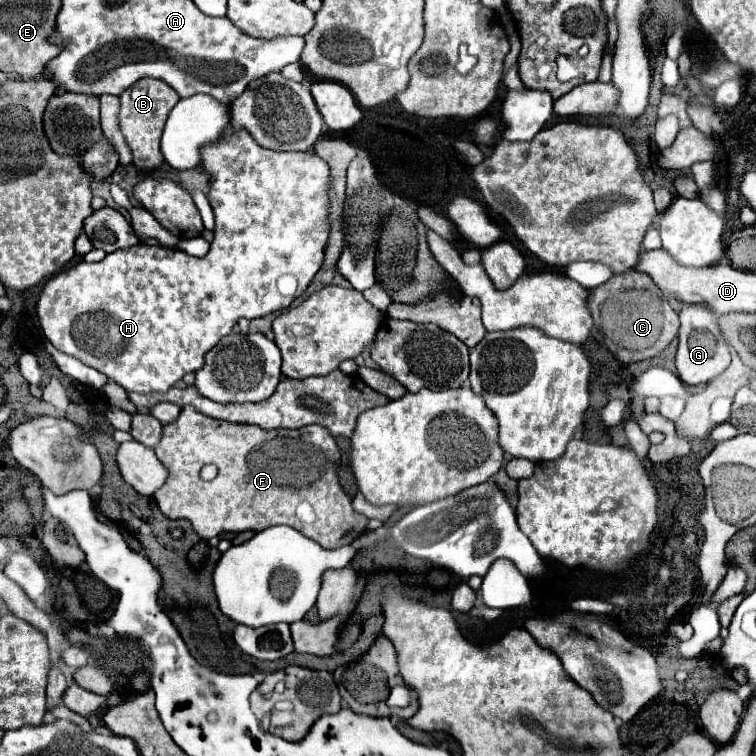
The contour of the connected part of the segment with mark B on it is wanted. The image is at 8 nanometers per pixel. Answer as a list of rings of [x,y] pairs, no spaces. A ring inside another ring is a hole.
[[[142,78],[129,87],[126,92],[120,94],[120,130],[134,154],[134,166],[142,170],[158,168],[164,158],[160,152],[160,136],[164,130],[164,122],[168,118],[168,112],[174,108],[176,100],[180,96],[162,80],[156,78]]]

